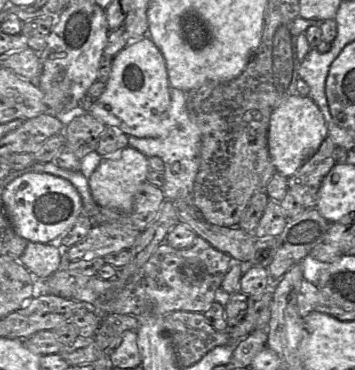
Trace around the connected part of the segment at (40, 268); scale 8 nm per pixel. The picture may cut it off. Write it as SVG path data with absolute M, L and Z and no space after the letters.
M28 242L19 261L37 280L46 280L61 266L61 249L49 243Z

